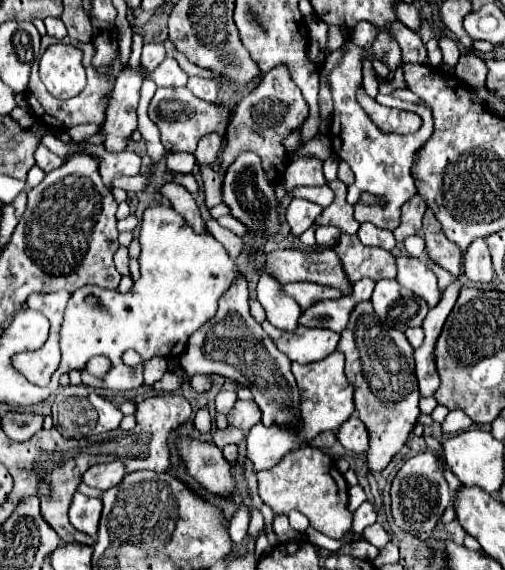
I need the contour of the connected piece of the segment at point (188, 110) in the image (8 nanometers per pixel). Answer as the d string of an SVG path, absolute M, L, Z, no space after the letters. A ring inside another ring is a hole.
M186 87L184 89L158 89L150 101L148 117L158 125L162 145L166 147L166 151L186 151L186 153L196 151L196 143L200 141L202 135L208 135L212 131L218 131L220 135L224 135L230 121L230 115L222 115L222 111L214 107L214 103L206 103L194 97L192 91L188 91Z

